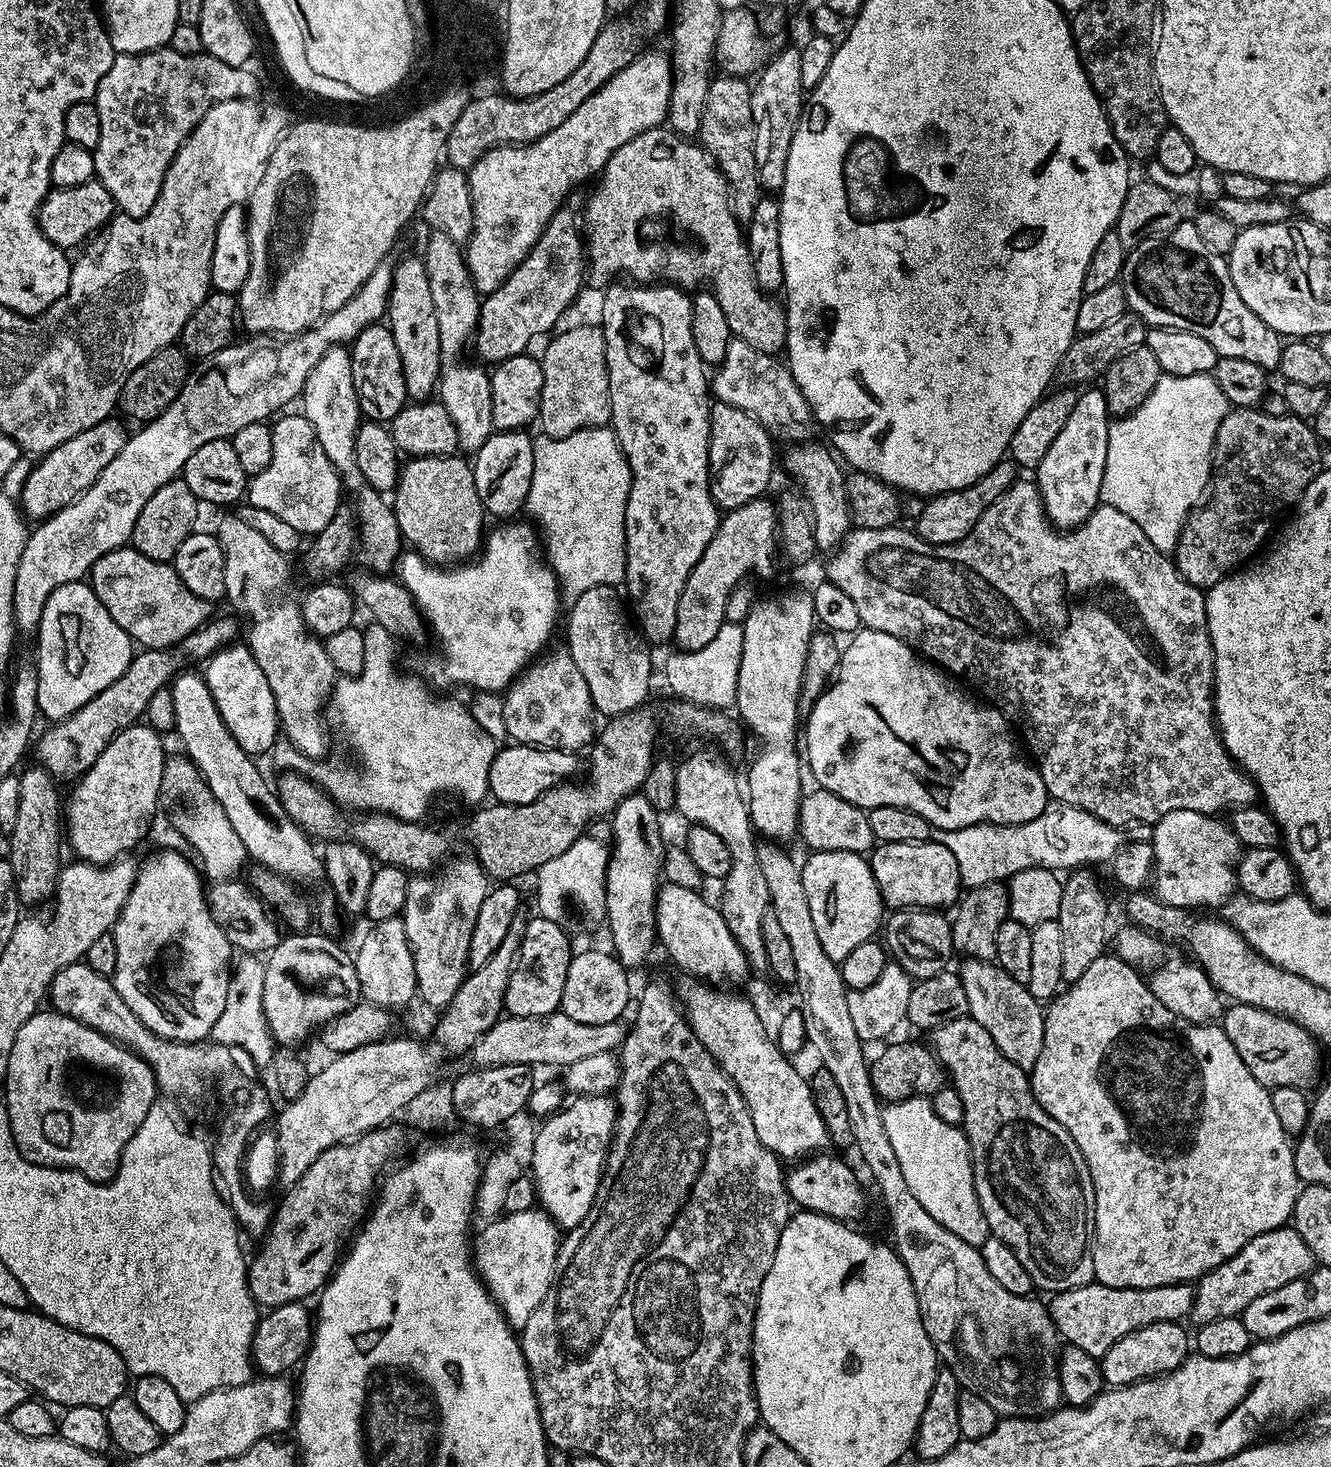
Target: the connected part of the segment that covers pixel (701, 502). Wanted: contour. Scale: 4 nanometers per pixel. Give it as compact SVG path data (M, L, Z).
M612 282L608 289L604 292L604 305L600 308L600 317L598 317L599 323L602 325L604 330L604 337L606 338L606 366L608 367L608 377L610 378L610 386L608 387L608 393L610 394L610 406L612 407L612 419L610 421L610 427L612 433L616 436L616 441L620 443L620 449L622 454L626 458L626 462L630 466L630 474L632 475L632 485L630 486L630 494L628 495L628 501L626 502L626 522L624 523L624 549L626 550L626 562L624 563L624 579L622 581L623 587L628 587L628 596L632 599L632 606L630 602L630 612L634 617L636 615L635 623L638 625L638 632L641 637L649 645L669 643L673 639L675 634L675 619L678 611L678 600L682 595L683 587L686 586L686 580L690 577L690 572L694 569L695 563L702 556L702 552L709 545L710 540L715 534L716 528L719 526L720 519L722 517L721 509L716 507L714 501L712 501L712 482L708 479L708 451L710 450L710 438L711 438L711 408L710 403L710 376L706 371L705 362L699 357L698 349L694 344L693 331L691 330L691 308L693 297L689 295L685 289L677 288L675 284L667 282Z

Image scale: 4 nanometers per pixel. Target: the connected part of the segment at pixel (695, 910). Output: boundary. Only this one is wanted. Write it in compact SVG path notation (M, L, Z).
M661 883L656 893L656 935L659 947L668 951L668 956L689 977L716 986L719 980L729 980L736 986L739 980L750 976L746 954L738 946L730 926L722 918L719 907L700 897L695 888L683 888Z

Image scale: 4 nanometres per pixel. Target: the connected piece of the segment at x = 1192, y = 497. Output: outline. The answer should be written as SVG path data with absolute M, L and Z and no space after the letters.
M1161 375L1136 412L1113 419L1108 425L1101 501L1138 522L1159 552L1175 553L1186 518L1209 491L1212 447L1225 411L1224 395L1211 375Z

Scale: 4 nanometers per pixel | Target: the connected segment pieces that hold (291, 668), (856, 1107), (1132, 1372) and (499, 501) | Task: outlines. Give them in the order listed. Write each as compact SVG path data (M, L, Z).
M230 514L217 528L214 535L220 541L224 551L224 569L226 570L226 590L224 591L227 603L232 603L237 608L246 624L246 643L248 649L254 654L258 666L262 666L262 674L266 674L266 682L270 682L270 690L274 694L276 715L280 718L280 727L287 743L296 748L303 756L320 758L324 752L324 724L320 721L320 711L325 711L332 695L332 685L338 679L334 662L324 649L323 639L312 635L308 625L304 623L304 613L299 603L288 597L288 592L280 588L288 580L288 564L286 556L270 546L262 534L253 527L248 526L236 514Z
M760 842L757 843L756 853L758 866L762 866L762 875L766 878L766 890L770 890L768 899L770 911L778 917L782 931L790 941L790 951L794 954L796 971L794 988L795 991L800 991L798 1011L803 1014L806 1022L810 1048L816 1051L819 1063L833 1076L834 1082L844 1095L850 1118L850 1131L854 1133L852 1139L854 1152L864 1159L864 1164L868 1167L877 1190L880 1191L880 1200L888 1211L888 1224L892 1227L891 1243L910 1274L910 1282L916 1291L926 1334L943 1367L956 1375L961 1389L978 1394L978 1398L990 1402L990 1406L994 1406L994 1410L1001 1417L1047 1416L1062 1404L1058 1363L1062 1351L1060 1331L1043 1303L1039 1304L1036 1298L1010 1294L1010 1290L1004 1289L990 1275L990 1270L986 1270L986 1262L982 1262L979 1247L962 1242L958 1234L950 1234L946 1226L934 1222L934 1218L930 1218L930 1214L926 1214L924 1207L918 1203L918 1198L910 1194L910 1186L906 1186L906 1177L902 1175L902 1165L898 1163L894 1146L886 1135L886 1126L882 1122L884 1109L870 1082L869 1061L867 1059L864 1061L864 1052L860 1049L863 1048L862 1041L858 1038L858 1030L854 1030L854 1018L850 1018L840 965L830 958L830 954L826 954L826 950L822 950L822 941L814 930L814 917L810 914L810 902L806 899L806 886L802 886L801 865L795 864L780 848L783 847L776 842Z
M1174 1320L1154 1322L1150 1326L1142 1326L1142 1330L1126 1334L1126 1338L1118 1338L1118 1342L1114 1342L1114 1346L1110 1346L1110 1350L1099 1357L1105 1385L1126 1388L1139 1380L1149 1380L1152 1376L1165 1376L1173 1372L1190 1355L1190 1332L1184 1326Z
M524 430L515 432L493 431L488 441L474 453L471 461L472 473L474 474L474 486L478 486L478 498L482 502L485 513L489 517L504 516L500 518L512 518L516 511L523 509L528 502L530 494L530 478L534 478L534 446L533 437Z

